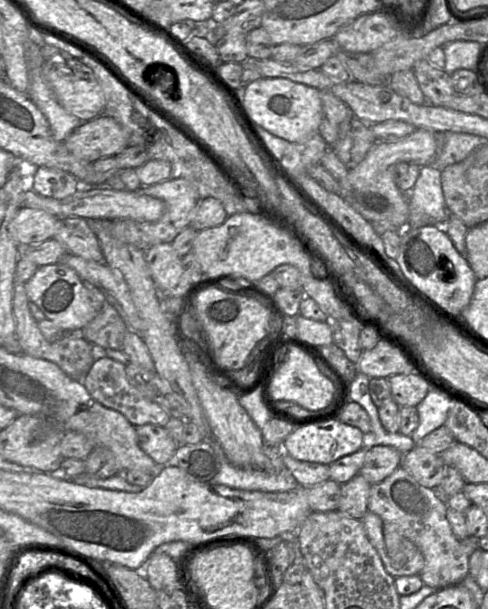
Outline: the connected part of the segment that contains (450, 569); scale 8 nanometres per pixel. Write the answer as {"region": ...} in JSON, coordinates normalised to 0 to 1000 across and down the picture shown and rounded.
{"region":[[[824,765],[760,796],[754,837],[805,862],[809,872],[855,897],[869,915],[869,931],[859,946],[871,961],[891,967],[939,959],[961,944],[965,908],[928,877],[914,849],[916,836],[914,823],[891,803],[859,795]]]}

